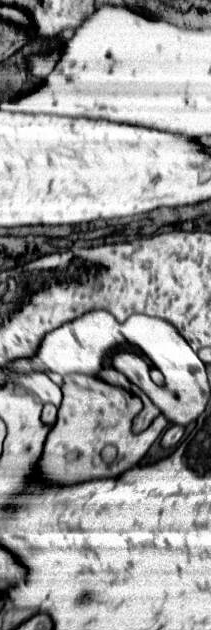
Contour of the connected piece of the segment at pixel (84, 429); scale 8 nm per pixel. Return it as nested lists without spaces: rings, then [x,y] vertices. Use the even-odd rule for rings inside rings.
[[[71,374],[65,376],[63,402],[59,406],[57,422],[45,438],[43,452],[37,460],[35,480],[47,486],[67,486],[67,484],[81,484],[95,478],[115,478],[123,474],[123,470],[133,468],[149,450],[149,446],[159,440],[163,430],[169,426],[163,416],[157,416],[145,432],[133,434],[131,420],[141,412],[143,404],[139,396],[105,384],[103,380],[87,374]],[[113,444],[117,446],[117,458],[113,464],[103,462],[101,450]]]

